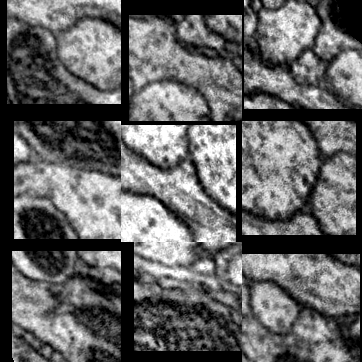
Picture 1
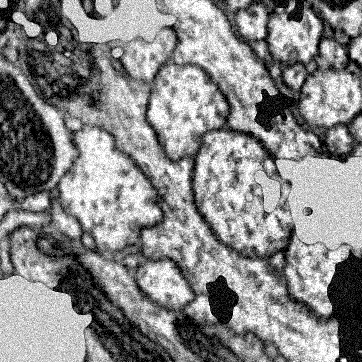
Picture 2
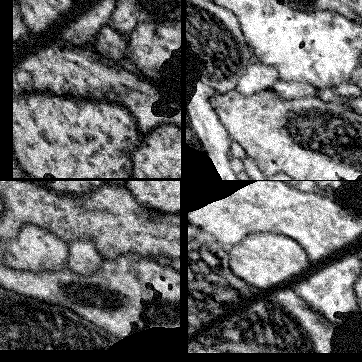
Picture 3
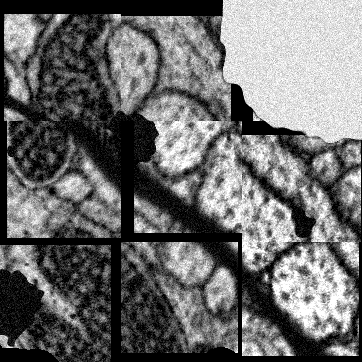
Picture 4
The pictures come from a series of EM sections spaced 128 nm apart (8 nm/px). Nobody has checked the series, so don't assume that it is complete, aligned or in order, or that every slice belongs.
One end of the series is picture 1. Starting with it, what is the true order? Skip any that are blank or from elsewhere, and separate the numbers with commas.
1, 4, 3, 2

